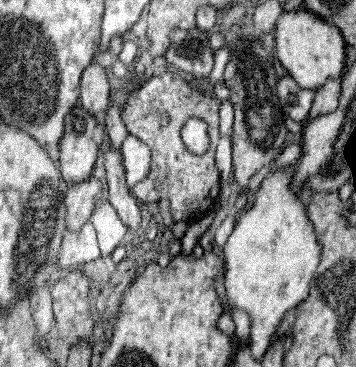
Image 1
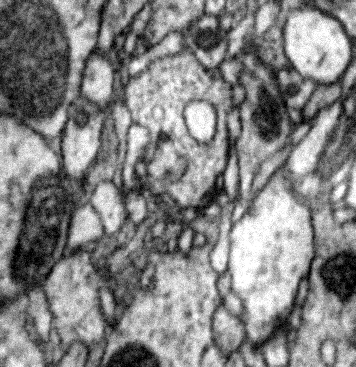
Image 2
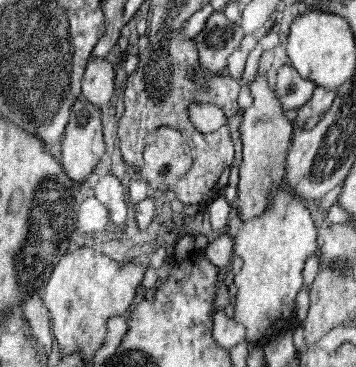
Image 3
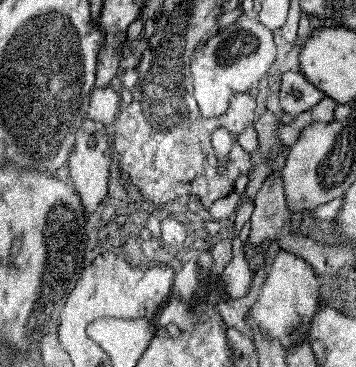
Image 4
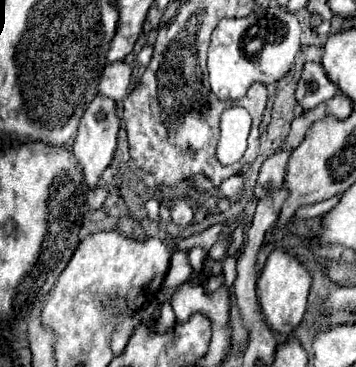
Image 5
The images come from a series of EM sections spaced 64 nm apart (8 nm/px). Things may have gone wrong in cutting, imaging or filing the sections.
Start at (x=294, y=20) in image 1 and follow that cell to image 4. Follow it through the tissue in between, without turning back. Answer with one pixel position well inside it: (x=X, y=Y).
(x=337, y=61)

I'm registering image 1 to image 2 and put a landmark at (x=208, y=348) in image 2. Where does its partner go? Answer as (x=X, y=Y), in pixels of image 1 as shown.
(x=210, y=357)

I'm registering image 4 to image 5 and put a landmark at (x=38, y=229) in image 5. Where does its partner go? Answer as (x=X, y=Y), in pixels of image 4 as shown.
(x=40, y=263)

